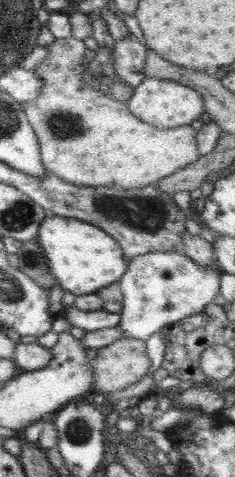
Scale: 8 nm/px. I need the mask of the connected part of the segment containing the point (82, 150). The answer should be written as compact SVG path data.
M69 36L56 39L46 48L47 57L33 70L43 82L39 95L21 105L36 134L42 162L47 172L50 171L75 186L103 185L127 190L157 183L181 168L186 168L188 164L195 163L199 158L201 152L197 146L194 126L163 129L151 126L133 115L126 102L92 89L83 81L83 74L87 72L90 63L85 61L86 47L83 41Z

